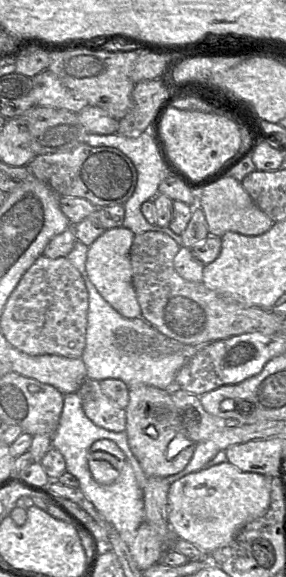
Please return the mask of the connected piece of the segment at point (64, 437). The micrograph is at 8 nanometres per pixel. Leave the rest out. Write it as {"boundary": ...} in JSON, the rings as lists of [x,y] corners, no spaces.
{"boundary":[[[76,392],[64,394],[63,408],[60,415],[58,427],[55,433],[52,435],[52,447],[57,449],[64,457],[66,463],[66,471],[78,479],[79,489],[86,498],[88,497],[90,485],[90,477],[85,468],[85,463],[88,464],[87,453],[89,447],[99,439],[109,439],[114,441],[123,451],[128,461],[132,461],[134,467],[138,467],[143,470],[138,459],[130,449],[126,431],[113,432],[95,425],[84,413],[78,394]]]}

